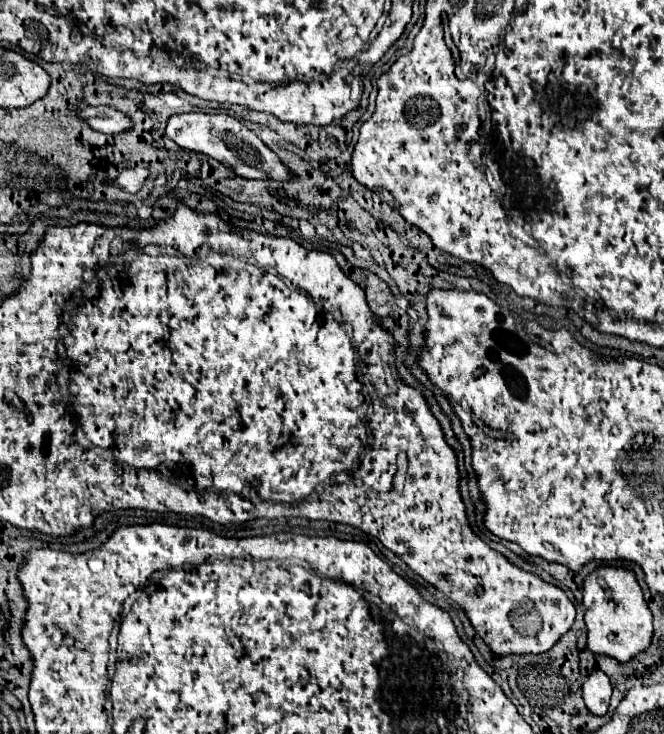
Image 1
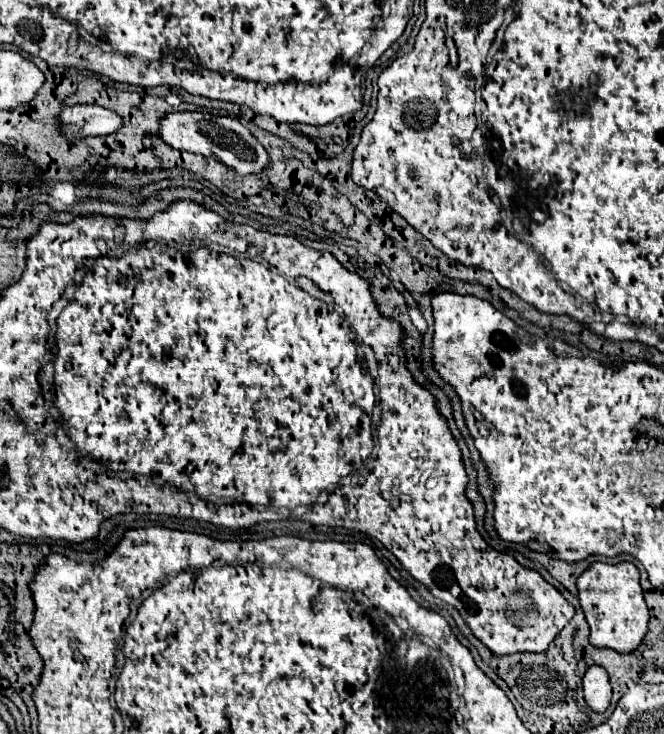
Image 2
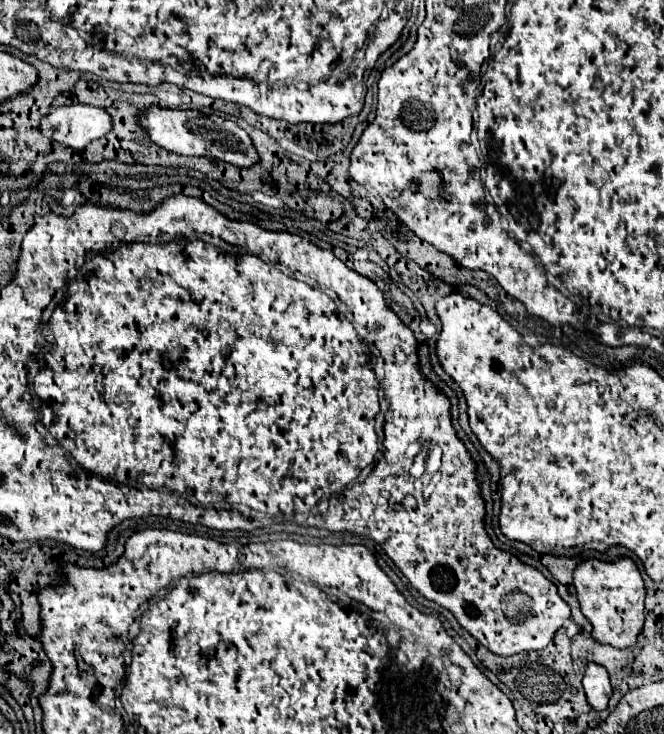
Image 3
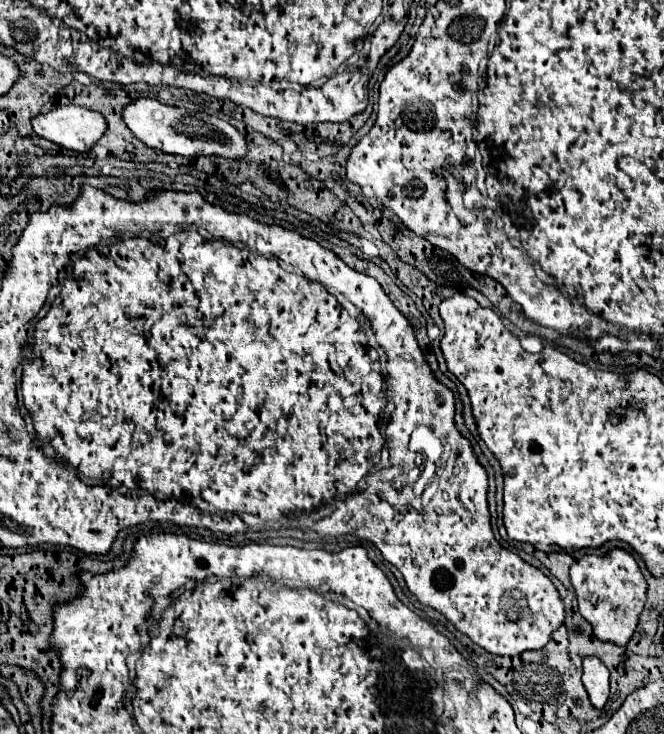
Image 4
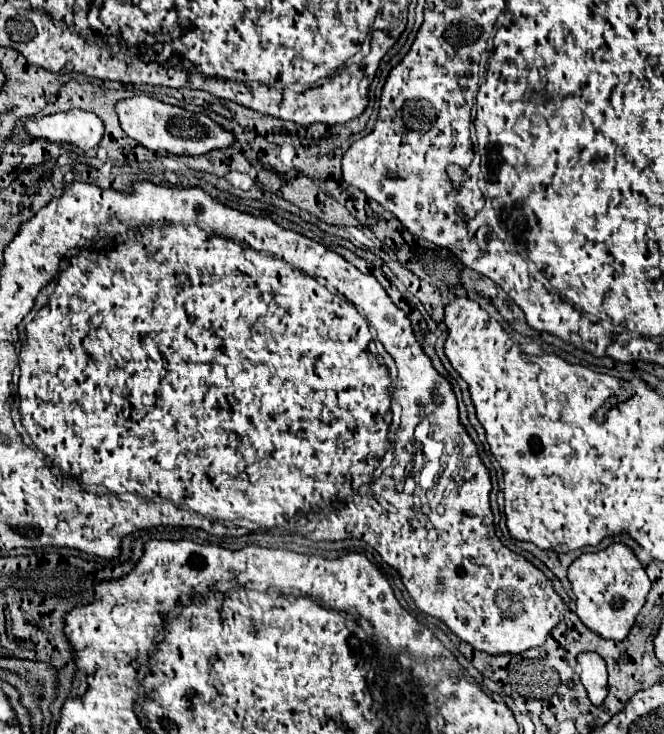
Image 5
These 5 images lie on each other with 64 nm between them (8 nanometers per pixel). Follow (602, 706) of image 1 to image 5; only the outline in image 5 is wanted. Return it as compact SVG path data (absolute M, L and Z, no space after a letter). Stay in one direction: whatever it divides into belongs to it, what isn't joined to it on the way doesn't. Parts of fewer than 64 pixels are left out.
M582 652L576 656L580 666L580 680L588 692L588 698L592 704L602 704L602 700L608 694L608 682L606 682L606 662L596 652Z

